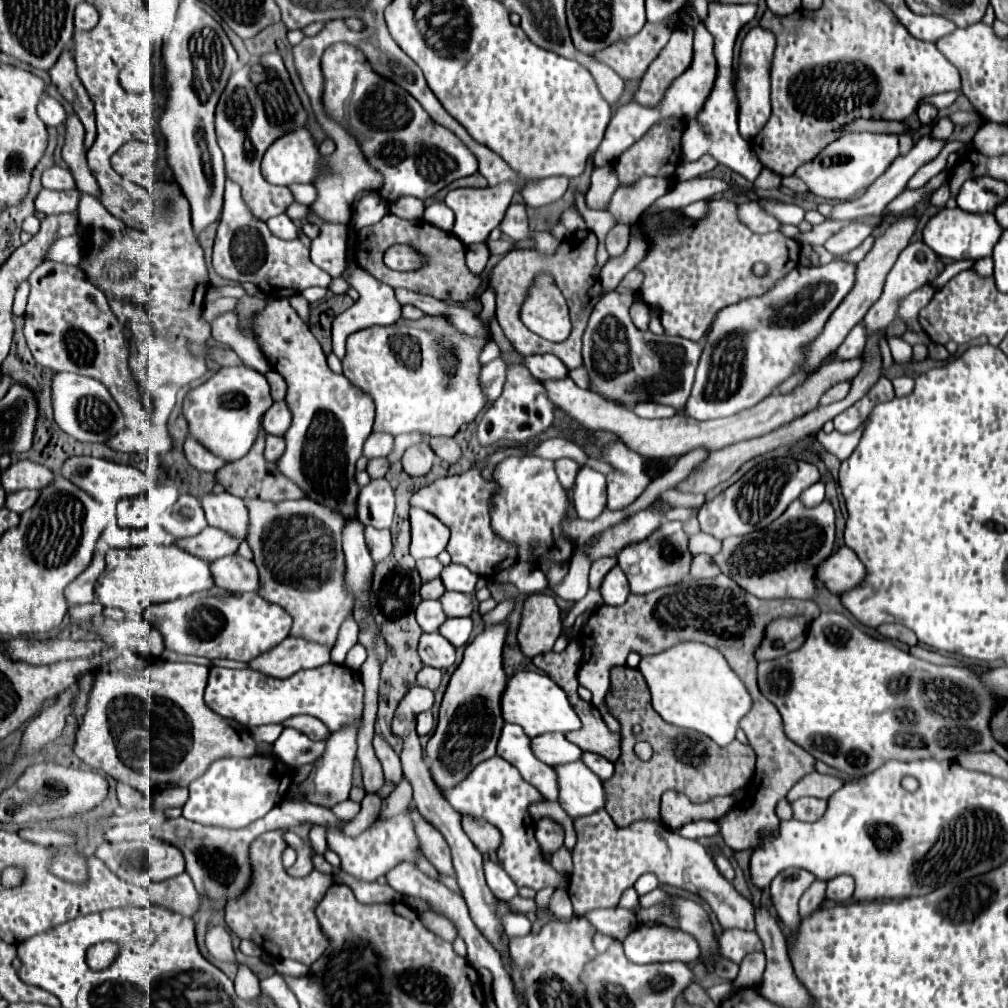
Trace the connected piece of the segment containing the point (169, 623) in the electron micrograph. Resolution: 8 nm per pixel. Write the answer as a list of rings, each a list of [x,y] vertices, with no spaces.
[[[220,588],[150,606],[144,618],[160,630],[168,650],[186,656],[206,656],[210,660],[230,658],[250,662],[278,646],[292,630],[292,616],[284,608],[252,592],[228,594]]]

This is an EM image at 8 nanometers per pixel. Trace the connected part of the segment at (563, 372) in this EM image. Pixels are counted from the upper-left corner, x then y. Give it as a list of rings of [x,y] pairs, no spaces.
[[[536,354],[526,358],[526,366],[532,372],[532,376],[540,382],[548,380],[562,380],[568,376],[568,368],[552,354]]]

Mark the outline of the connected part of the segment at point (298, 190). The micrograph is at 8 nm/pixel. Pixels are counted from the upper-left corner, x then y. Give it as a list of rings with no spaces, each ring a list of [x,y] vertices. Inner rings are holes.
[[[292,184],[292,186],[288,186],[288,188],[292,190],[294,198],[296,198],[300,204],[304,204],[304,206],[310,206],[310,204],[318,198],[318,192],[316,192],[316,188],[314,188],[312,184]]]

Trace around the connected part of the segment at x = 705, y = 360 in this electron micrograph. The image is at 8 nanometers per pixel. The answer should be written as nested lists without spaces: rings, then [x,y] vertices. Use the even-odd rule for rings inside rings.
[[[836,258],[826,266],[798,266],[786,278],[776,282],[776,286],[768,294],[760,298],[748,298],[744,302],[720,310],[716,322],[712,324],[704,340],[704,352],[696,370],[696,382],[682,412],[696,420],[726,418],[748,410],[766,396],[770,396],[776,386],[780,386],[798,370],[798,366],[802,364],[802,346],[812,342],[822,332],[826,320],[844,300],[844,296],[852,290],[854,282],[856,264]]]

